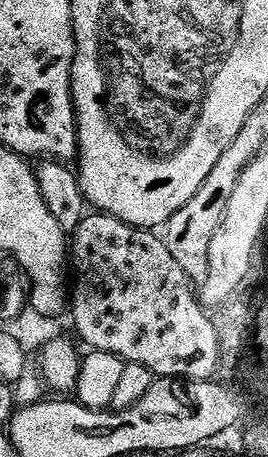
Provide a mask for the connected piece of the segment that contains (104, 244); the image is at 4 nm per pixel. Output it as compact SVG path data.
M104 213L86 214L84 221L71 233L71 267L75 272L75 278L71 283L73 327L82 339L80 342L87 343L90 350L111 353L128 363L145 364L156 378L185 378L208 382L218 374L220 351L217 335L215 335L215 326L212 325L210 319L210 312L203 306L194 284L187 277L187 273L183 273L182 267L175 262L175 257L171 257L171 249L167 249L164 238L160 234L144 227L132 227Z

